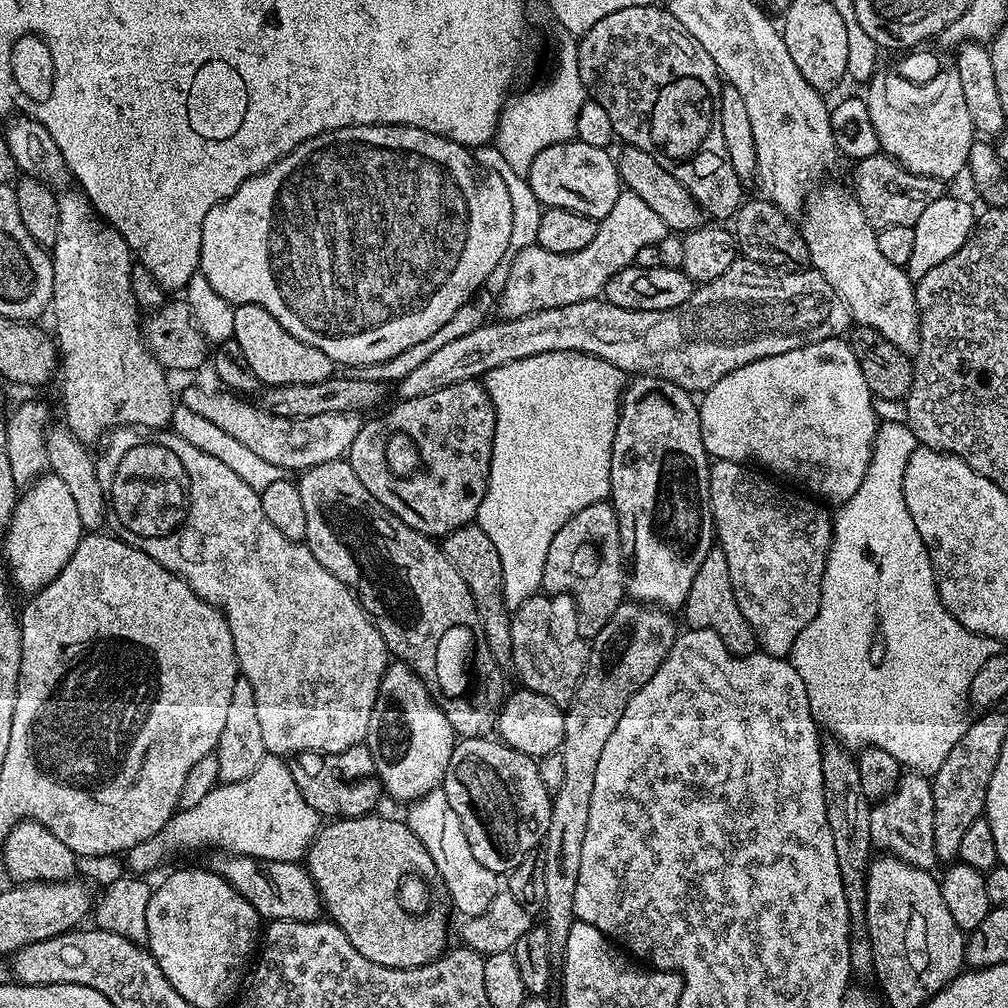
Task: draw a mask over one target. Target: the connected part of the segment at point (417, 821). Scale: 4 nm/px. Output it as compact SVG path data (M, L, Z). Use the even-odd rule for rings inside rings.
M443 787L411 801L407 808L408 829L416 835L418 842L422 842L422 846L426 846L426 854L430 854L436 867L436 876L444 883L453 906L464 918L482 914L502 890L502 880L497 872L486 870L486 866L474 858L470 842L466 842L466 830L462 830L462 822L458 822L458 814L454 814L454 806L450 806L450 798L446 798Z

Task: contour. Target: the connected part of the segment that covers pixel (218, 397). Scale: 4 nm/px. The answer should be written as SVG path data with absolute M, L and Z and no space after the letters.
M188 388L179 393L178 400L183 407L202 414L209 422L214 422L221 430L226 430L230 438L242 442L258 458L274 462L274 466L289 473L299 474L305 468L322 466L322 462L334 462L347 457L354 438L358 438L362 416L359 412L327 412L314 414L314 418L282 418L270 414L255 403L247 404L247 399L228 390L211 392L208 388Z

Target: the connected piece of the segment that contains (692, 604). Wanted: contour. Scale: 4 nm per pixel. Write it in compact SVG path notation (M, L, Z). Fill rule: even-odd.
M713 546L706 554L702 566L698 566L698 574L694 574L694 583L690 585L690 594L686 594L686 602L682 609L685 625L688 628L709 628L722 638L726 650L735 656L748 656L757 651L756 635L746 622L742 610L738 610L738 602L734 598L734 586L730 582L730 566L726 566L726 554L718 546Z

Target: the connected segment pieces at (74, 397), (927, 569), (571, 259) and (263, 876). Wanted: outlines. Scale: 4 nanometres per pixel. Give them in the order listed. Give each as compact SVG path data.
M64 190L59 193L58 196L58 210L60 213L58 214L58 242L54 247L50 249L50 255L52 257L52 265L54 266L54 294L52 295L52 302L50 305L51 315L56 315L56 332L54 331L54 339L56 344L59 347L59 359L62 361L62 372L64 368L64 416L62 416L63 423L67 424L68 428L81 440L82 443L86 446L92 446L92 443L95 442L96 439L103 437L105 434L112 431L114 428L159 428L161 430L167 429L172 422L172 410L174 407L174 392L172 396L172 392L168 389L168 376L169 373L164 369L160 363L157 362L152 357L152 352L148 349L148 345L144 343L142 339L142 312L138 307L138 292L134 287L134 257L132 255L132 250L129 244L129 241L124 240L122 238L122 234L118 234L118 230L116 228L111 228L109 224L104 223L101 217L97 216L92 203L89 202L87 196L84 195L83 192L79 190Z
M883 422L877 427L866 476L862 478L862 484L858 486L855 494L846 503L839 505L837 512L840 513L835 513L832 522L832 545L828 551L828 561L822 578L822 594L820 595L818 614L814 614L810 626L806 626L806 630L802 630L802 634L798 634L790 653L790 659L794 670L798 670L798 678L802 678L802 686L806 686L806 698L810 702L812 716L817 725L829 737L839 740L849 750L870 747L886 750L886 754L892 755L905 769L928 774L934 768L932 752L943 754L949 752L954 746L958 735L956 708L965 701L966 682L972 680L974 674L978 674L978 670L982 666L982 662L986 662L986 658L996 655L998 644L995 640L987 640L984 636L966 630L946 610L946 606L942 606L940 595L936 589L936 575L932 569L928 551L922 542L922 534L918 534L918 526L914 526L914 518L910 518L910 510L906 510L904 491L902 490L906 462L910 458L910 454L914 454L917 446L914 434L908 429L907 424Z
M621 191L614 210L599 221L594 242L586 250L574 254L554 254L534 243L522 249L513 259L510 278L506 288L498 297L498 312L505 320L522 318L538 310L550 310L550 306L570 306L570 302L597 299L603 293L606 282L618 274L618 270L636 263L638 250L642 246L659 245L666 234L662 218L638 198L638 194Z
M216 854L210 861L212 871L217 872L250 906L254 906L256 913L265 921L297 920L310 922L319 920L322 916L320 895L316 889L307 867L303 863L291 860L290 862L274 862L273 860L255 860L249 856L233 856L231 854Z

